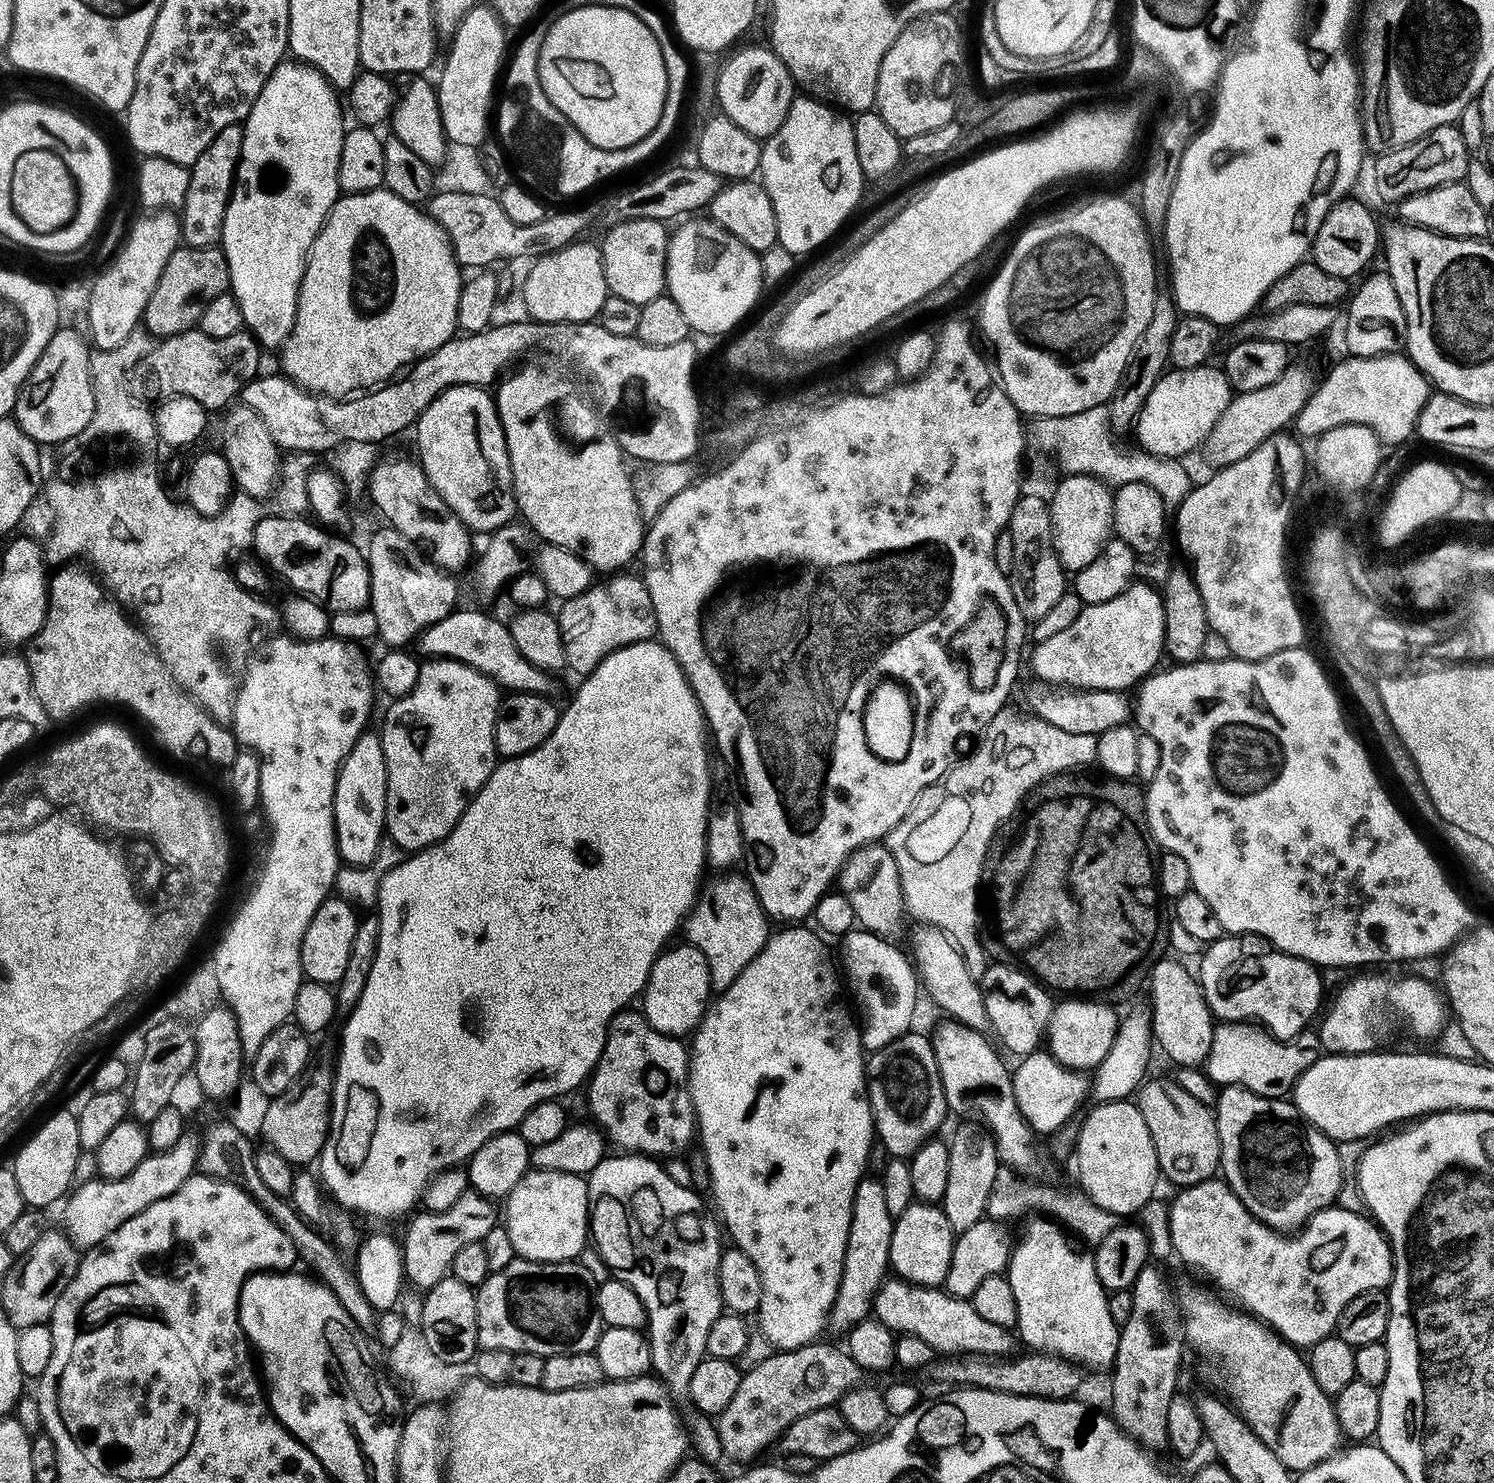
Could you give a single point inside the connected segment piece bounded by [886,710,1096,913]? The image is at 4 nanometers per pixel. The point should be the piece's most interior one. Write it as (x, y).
(940, 846)

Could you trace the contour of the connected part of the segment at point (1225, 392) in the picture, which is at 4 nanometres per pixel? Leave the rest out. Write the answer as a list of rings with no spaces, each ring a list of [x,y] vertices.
[[[1212,367],[1177,368],[1164,372],[1134,422],[1141,449],[1155,456],[1184,458],[1187,452],[1207,441],[1234,395],[1227,373]]]

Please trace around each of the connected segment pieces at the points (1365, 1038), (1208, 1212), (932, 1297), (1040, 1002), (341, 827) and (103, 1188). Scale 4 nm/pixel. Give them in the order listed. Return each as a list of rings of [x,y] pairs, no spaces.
[[[1360,976],[1352,980],[1332,1000],[1319,1021],[1318,1033],[1323,1051],[1328,1054],[1375,1052],[1391,1032],[1405,1028],[1412,1036],[1436,1036],[1444,1024],[1446,1004],[1432,984],[1416,976],[1388,981],[1384,976]]]
[[[1213,1178],[1201,1184],[1189,1184],[1177,1192],[1180,1193],[1171,1198],[1168,1205],[1173,1253],[1177,1257],[1180,1255],[1202,1275],[1209,1276],[1229,1301],[1234,1300],[1235,1305],[1267,1324],[1294,1348],[1310,1350],[1333,1335],[1337,1331],[1340,1315],[1354,1298],[1367,1291],[1387,1289],[1392,1282],[1392,1247],[1388,1244],[1388,1237],[1381,1232],[1379,1224],[1360,1212],[1351,1212],[1339,1206],[1323,1208],[1295,1234],[1285,1234],[1256,1220],[1223,1179]]]
[[[899,1278],[885,1279],[872,1299],[872,1312],[875,1319],[880,1320],[894,1334],[917,1336],[933,1348],[936,1354],[943,1354],[948,1358],[959,1358],[966,1355],[1000,1358],[1012,1348],[1013,1333],[1002,1326],[994,1326],[994,1322],[986,1322],[986,1318],[978,1315],[974,1310],[971,1299],[960,1300],[957,1296],[949,1296],[940,1288],[920,1288],[917,1284],[910,1284]]]
[[[989,963],[979,982],[980,989],[984,991],[989,1029],[993,1033],[996,1031],[995,1039],[1004,1043],[1005,1053],[1013,1052],[1016,1058],[1023,1058],[1041,1047],[1052,1017],[1054,1000],[1048,997],[1051,996],[1049,989],[1027,971],[1016,968],[1008,964]]]
[[[365,730],[354,742],[350,754],[340,763],[334,786],[334,826],[336,845],[345,865],[365,867],[376,857],[381,841],[385,839],[386,786],[388,771],[382,754],[380,733]]]
[[[185,1138],[164,1152],[152,1152],[145,1160],[138,1162],[138,1166],[134,1166],[134,1170],[126,1178],[95,1178],[86,1182],[67,1197],[68,1209],[64,1212],[63,1232],[77,1250],[97,1248],[106,1237],[114,1234],[114,1230],[118,1230],[118,1226],[122,1226],[122,1222],[142,1214],[146,1206],[179,1190],[197,1171],[199,1150],[199,1139]]]

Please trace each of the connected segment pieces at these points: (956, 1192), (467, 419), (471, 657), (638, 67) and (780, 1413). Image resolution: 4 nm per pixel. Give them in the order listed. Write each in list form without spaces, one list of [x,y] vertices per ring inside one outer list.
[[[965,1121],[948,1140],[949,1173],[941,1205],[956,1233],[965,1232],[985,1217],[987,1200],[999,1170],[999,1156],[992,1135],[977,1121]]]
[[[447,388],[422,413],[414,432],[420,435],[418,463],[426,478],[469,530],[491,534],[517,519],[510,454],[500,412],[488,388]]]
[[[462,608],[442,618],[442,622],[428,628],[418,638],[418,645],[425,652],[425,657],[460,660],[466,666],[481,672],[483,676],[490,677],[497,686],[509,693],[551,693],[553,677],[542,671],[537,664],[531,664],[518,650],[518,646],[514,646],[514,638],[505,621],[495,620],[494,617],[487,616],[484,612],[475,612],[472,608]]]
[[[584,4],[564,12],[544,32],[538,78],[553,109],[594,146],[632,148],[658,126],[668,83],[662,50],[635,11]]]
[[[820,1343],[773,1351],[772,1356],[754,1370],[741,1375],[730,1406],[715,1417],[718,1438],[722,1440],[722,1450],[729,1461],[755,1461],[752,1459],[771,1444],[773,1447],[781,1434],[802,1418],[802,1414],[839,1405],[840,1399],[861,1383],[862,1370],[848,1351]]]

